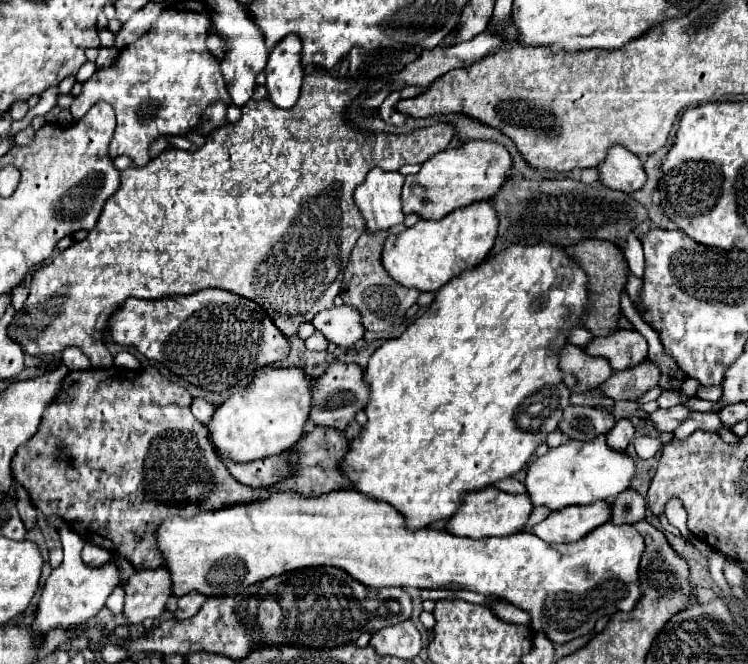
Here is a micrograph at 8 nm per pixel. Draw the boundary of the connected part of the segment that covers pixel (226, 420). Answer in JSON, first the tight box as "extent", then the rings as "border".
{"extent":[208,369,310,463],"border":[[[268,369],[252,379],[252,383],[232,393],[216,407],[208,431],[210,441],[222,461],[250,463],[292,449],[302,437],[310,411],[310,377],[302,369]]]}

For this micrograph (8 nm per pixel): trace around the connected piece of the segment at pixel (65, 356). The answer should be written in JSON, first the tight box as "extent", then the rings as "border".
{"extent":[62,347,92,371],"border":[[[70,347],[70,349],[66,349],[66,351],[62,353],[62,363],[64,363],[70,371],[78,371],[78,369],[92,369],[90,359],[88,359],[82,351],[78,351],[76,347]]]}

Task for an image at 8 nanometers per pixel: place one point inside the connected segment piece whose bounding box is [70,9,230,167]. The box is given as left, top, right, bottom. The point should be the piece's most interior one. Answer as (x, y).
(160, 85)

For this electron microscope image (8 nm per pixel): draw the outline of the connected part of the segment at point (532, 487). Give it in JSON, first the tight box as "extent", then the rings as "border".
{"extent":[524,435,634,511],"border":[[[600,435],[588,443],[568,441],[550,449],[544,457],[534,459],[526,469],[524,487],[530,495],[532,509],[546,507],[550,511],[560,511],[570,505],[588,505],[598,499],[614,501],[618,493],[630,487],[634,475],[634,459],[626,453],[614,453],[606,443],[606,435]]]}

